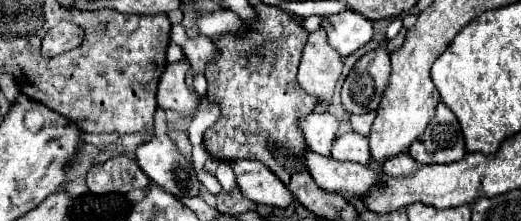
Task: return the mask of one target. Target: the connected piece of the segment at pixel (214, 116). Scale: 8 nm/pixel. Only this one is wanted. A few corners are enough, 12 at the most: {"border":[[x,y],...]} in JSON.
{"border":[[201,97],[199,111],[187,131],[193,145],[219,121],[219,105]]}

